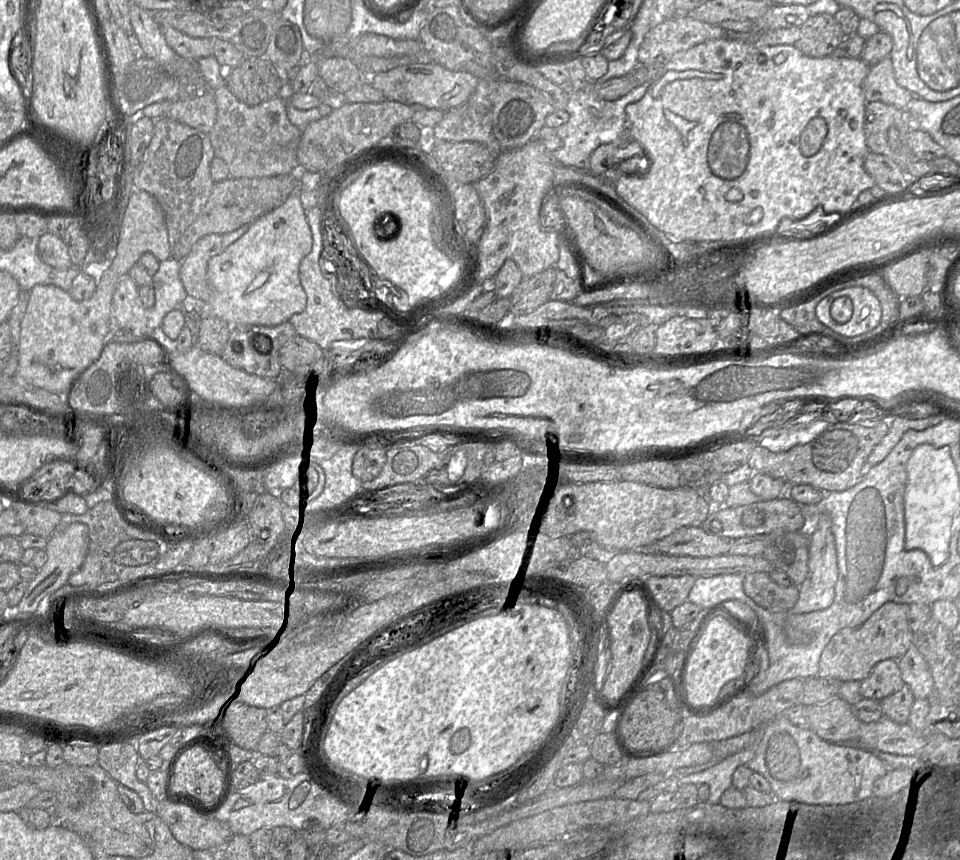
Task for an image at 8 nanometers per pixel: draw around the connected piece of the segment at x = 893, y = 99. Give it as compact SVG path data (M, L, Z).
M890 57L870 66L868 76L863 82L863 92L866 102L882 102L900 110L905 110L914 97L912 93L898 85Z

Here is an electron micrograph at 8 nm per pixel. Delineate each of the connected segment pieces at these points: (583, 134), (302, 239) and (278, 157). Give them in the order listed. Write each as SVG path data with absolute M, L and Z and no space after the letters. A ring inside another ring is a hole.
M646 82L615 101L600 99L590 90L569 90L569 101L565 108L569 120L555 128L556 134L562 140L562 147L550 154L552 159L566 167L590 171L590 156L600 145L614 144L626 147L633 140L629 135L629 128L626 133L624 131L626 106L639 101L648 87L649 82Z
M297 187L283 204L256 219L244 235L209 260L207 281L210 299L204 301L201 319L217 317L231 326L276 326L289 321L293 314L302 312L306 305L306 294L300 283L298 268L311 247L312 234Z
M223 85L213 91L217 105L216 122L208 134L215 156L223 159L231 178L260 178L297 174L297 147L301 130L287 117L287 100L276 96L256 106L239 101Z

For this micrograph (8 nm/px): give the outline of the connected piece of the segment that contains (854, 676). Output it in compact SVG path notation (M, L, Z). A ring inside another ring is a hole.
M889 601L861 626L841 629L822 651L817 676L842 682L861 682L877 663L888 659L899 660L913 647L915 633L909 628L908 612L909 605Z

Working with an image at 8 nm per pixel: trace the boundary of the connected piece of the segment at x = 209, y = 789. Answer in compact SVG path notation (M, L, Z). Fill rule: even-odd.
M195 745L179 758L172 789L188 792L210 804L224 793L228 779L228 773L213 751L204 745Z

